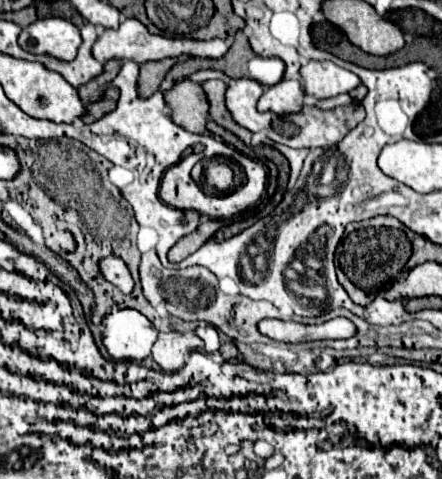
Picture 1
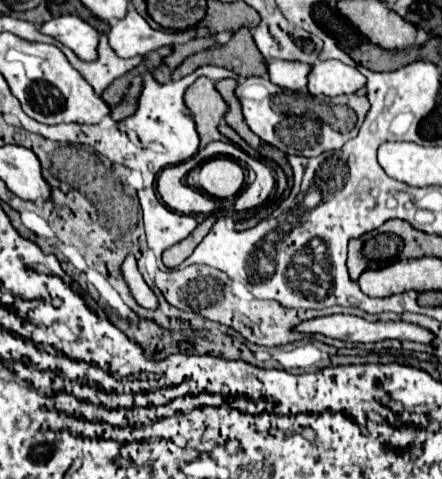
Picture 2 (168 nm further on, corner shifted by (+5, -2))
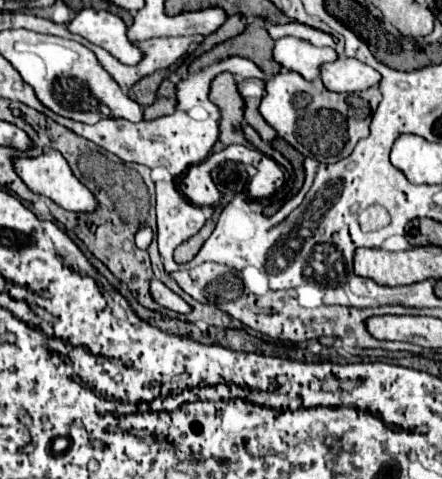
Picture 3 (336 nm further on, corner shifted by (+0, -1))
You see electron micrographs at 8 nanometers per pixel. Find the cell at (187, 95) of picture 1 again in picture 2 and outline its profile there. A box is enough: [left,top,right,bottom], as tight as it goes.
[185,77,227,147]

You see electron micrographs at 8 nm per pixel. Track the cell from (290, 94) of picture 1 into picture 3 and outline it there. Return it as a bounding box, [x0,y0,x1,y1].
[274,38,338,80]

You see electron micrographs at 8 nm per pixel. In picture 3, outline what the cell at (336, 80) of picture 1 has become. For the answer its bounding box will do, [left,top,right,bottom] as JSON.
[320,56,380,92]

